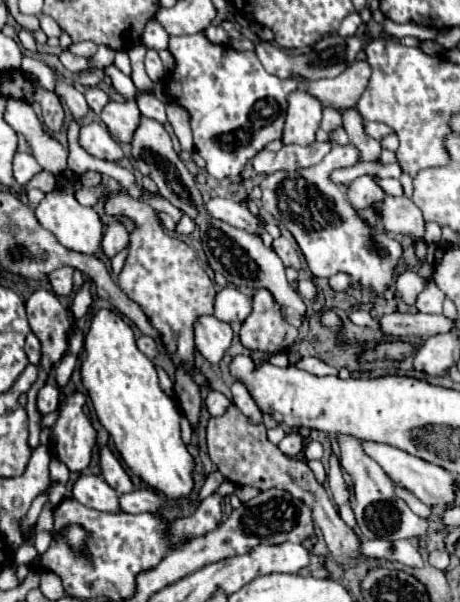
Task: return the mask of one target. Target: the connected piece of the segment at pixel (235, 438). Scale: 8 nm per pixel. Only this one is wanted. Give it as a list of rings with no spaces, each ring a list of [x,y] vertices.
[[[231,406],[223,416],[211,418],[207,424],[207,446],[209,458],[217,464],[219,472],[235,486],[253,486],[257,490],[279,488],[291,492],[295,498],[311,504],[315,512],[317,528],[321,528],[327,548],[333,556],[361,556],[357,552],[359,536],[341,520],[337,508],[331,504],[325,488],[315,480],[311,468],[303,460],[285,456],[275,444],[267,440],[267,428],[253,424],[237,406]]]

